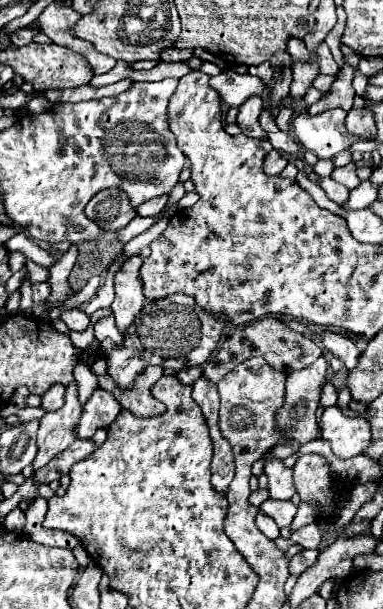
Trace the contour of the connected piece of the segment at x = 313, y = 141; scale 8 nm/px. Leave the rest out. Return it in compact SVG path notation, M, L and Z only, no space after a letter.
M331 109L315 117L301 113L293 121L291 133L307 151L313 151L319 159L331 161L343 149L349 149L359 141L367 141L365 137L347 131L345 117L345 109Z

